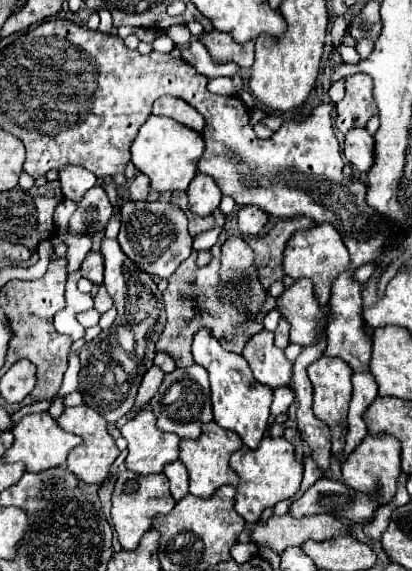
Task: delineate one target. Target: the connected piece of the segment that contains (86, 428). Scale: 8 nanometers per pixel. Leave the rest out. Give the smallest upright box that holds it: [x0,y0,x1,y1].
[57,405,119,485]

